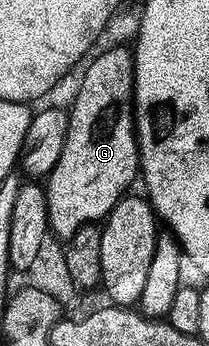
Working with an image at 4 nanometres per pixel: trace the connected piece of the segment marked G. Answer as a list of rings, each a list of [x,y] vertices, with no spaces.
[[[118,45],[112,50],[106,51],[104,55],[100,55],[98,59],[94,59],[94,63],[87,68],[86,75],[83,76],[82,87],[79,88],[77,97],[68,109],[68,130],[66,131],[66,139],[62,143],[62,155],[58,155],[58,163],[54,166],[51,173],[48,174],[46,184],[44,185],[44,198],[48,208],[48,228],[50,233],[56,238],[72,238],[84,225],[103,222],[109,211],[119,203],[120,198],[131,190],[128,188],[135,181],[137,184],[140,171],[140,152],[136,146],[136,127],[132,115],[132,107],[132,49],[124,45]]]

